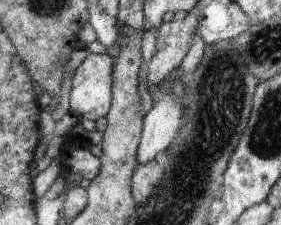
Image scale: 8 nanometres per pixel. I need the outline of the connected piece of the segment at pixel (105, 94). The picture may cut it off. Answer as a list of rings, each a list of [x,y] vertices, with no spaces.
[[[90,53],[72,78],[69,113],[79,120],[98,120],[112,108],[113,60],[108,54]]]

